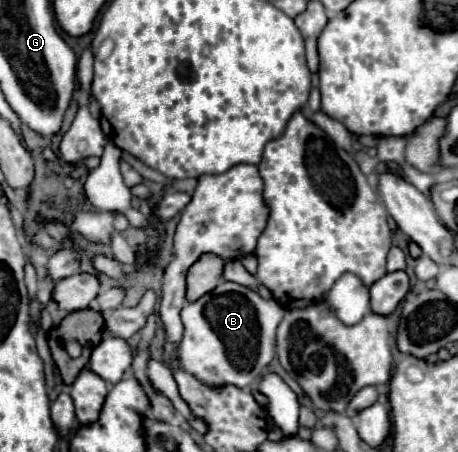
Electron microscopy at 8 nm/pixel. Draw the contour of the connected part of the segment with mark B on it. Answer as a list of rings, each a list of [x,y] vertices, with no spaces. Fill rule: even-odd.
[[[220,282],[212,292],[182,308],[184,336],[180,340],[182,368],[210,388],[232,384],[240,390],[252,388],[256,378],[268,368],[276,348],[276,328],[284,308],[274,300],[264,300],[258,292],[236,284]]]

